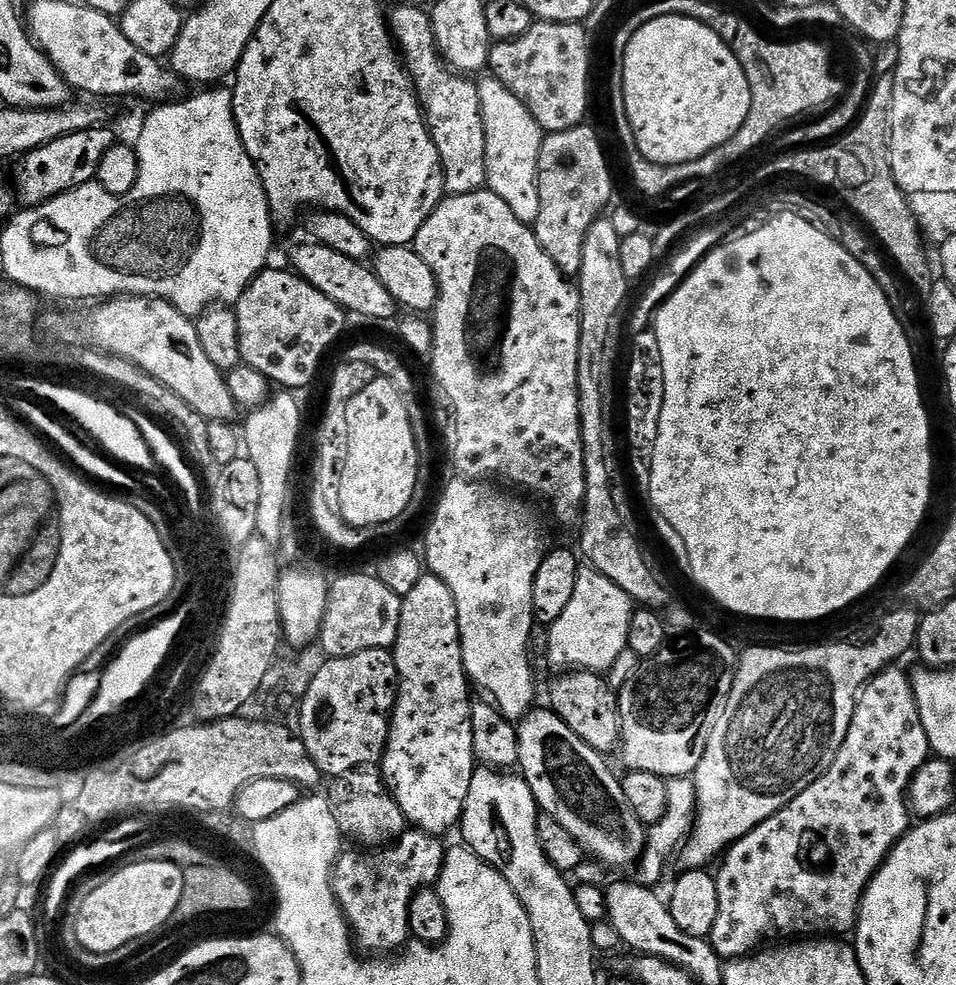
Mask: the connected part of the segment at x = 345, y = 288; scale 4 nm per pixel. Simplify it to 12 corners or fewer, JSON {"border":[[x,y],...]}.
{"border":[[315,242],[291,271],[345,313],[397,319],[396,299],[367,263]]}

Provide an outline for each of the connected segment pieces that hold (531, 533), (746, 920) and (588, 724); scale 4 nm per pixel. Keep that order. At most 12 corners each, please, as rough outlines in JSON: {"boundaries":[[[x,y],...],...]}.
{"boundaries":[[[444,488],[422,556],[458,606],[464,672],[502,715],[533,711],[532,508]],[[909,673],[727,849],[721,960],[847,937],[929,759]],[[560,674],[547,703],[596,752],[621,747],[603,675]]]}

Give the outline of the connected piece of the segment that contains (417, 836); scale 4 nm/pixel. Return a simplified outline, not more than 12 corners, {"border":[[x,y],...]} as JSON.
{"border":[[419,830],[341,851],[332,889],[368,954],[410,940],[412,899],[444,869]]}

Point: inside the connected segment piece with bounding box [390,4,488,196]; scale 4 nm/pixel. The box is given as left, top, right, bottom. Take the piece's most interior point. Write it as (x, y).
(450, 102)

